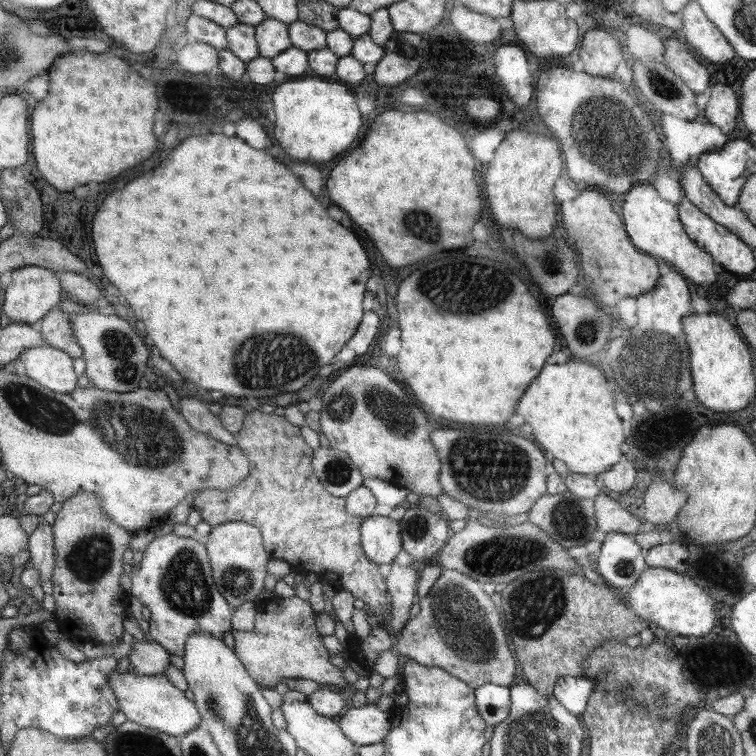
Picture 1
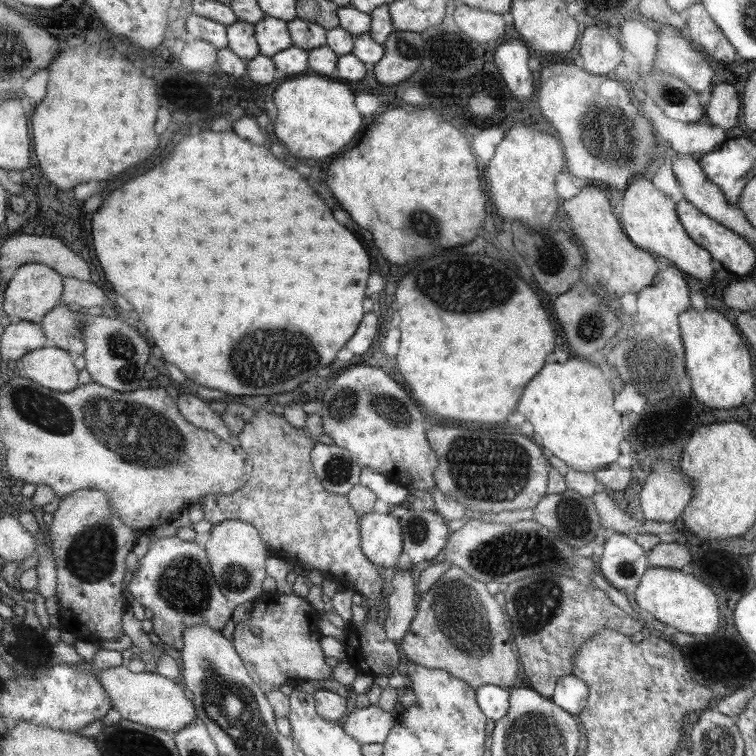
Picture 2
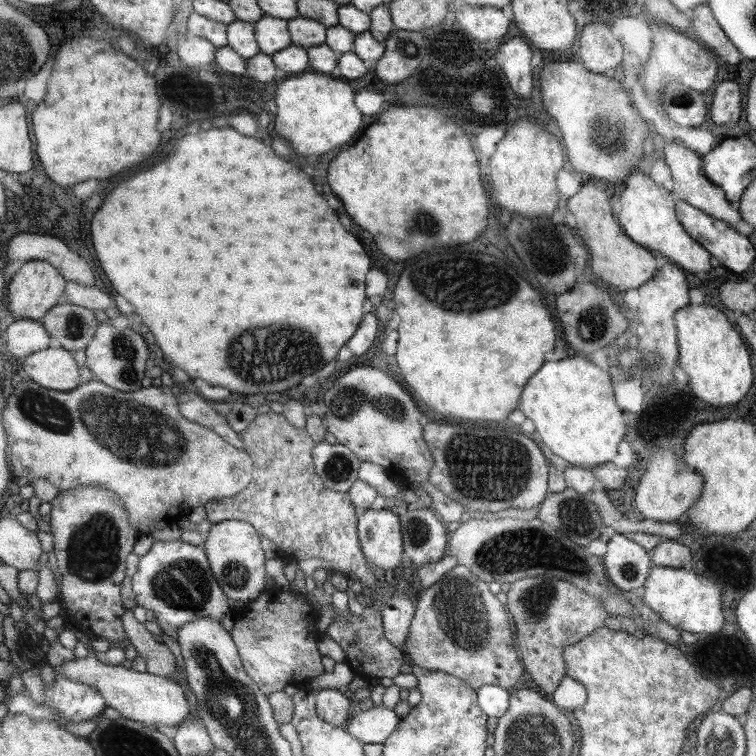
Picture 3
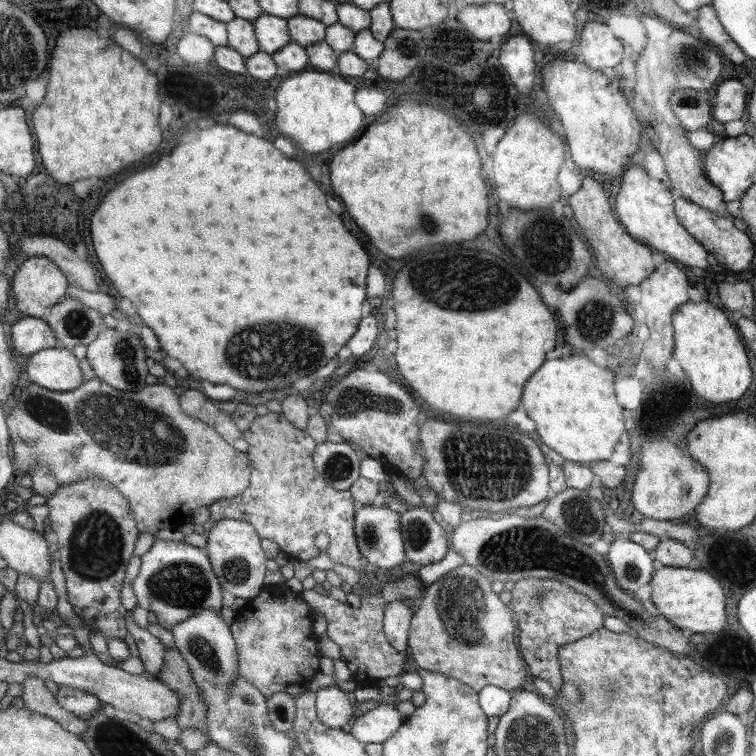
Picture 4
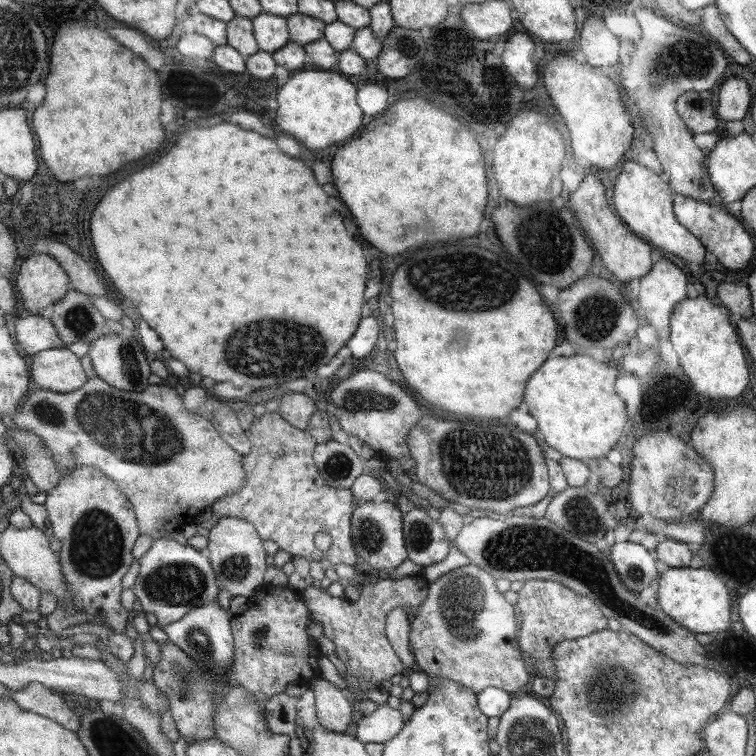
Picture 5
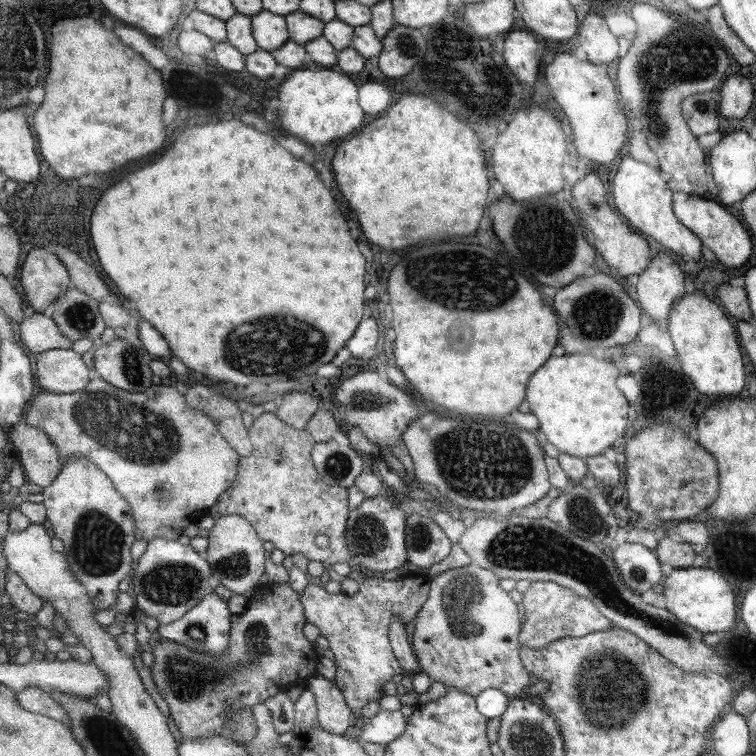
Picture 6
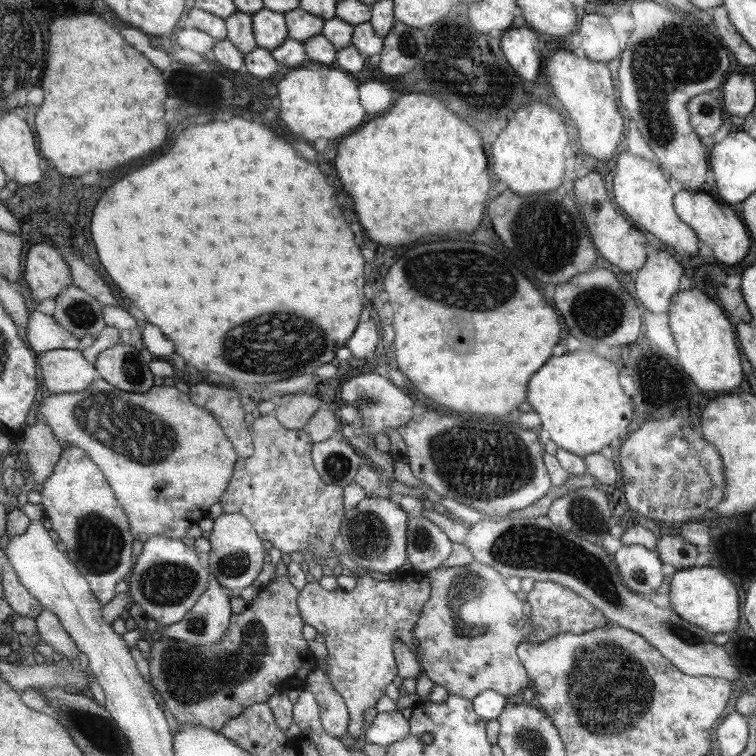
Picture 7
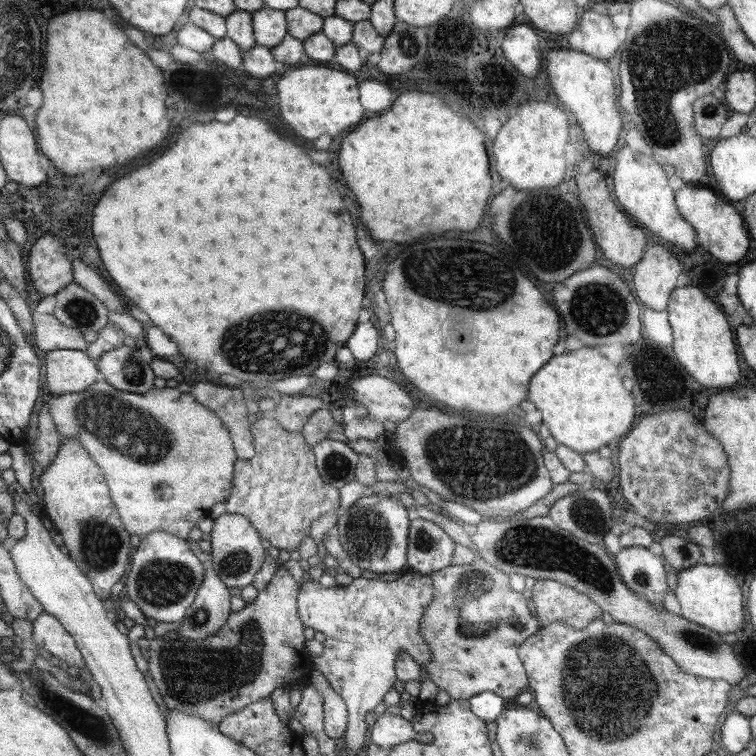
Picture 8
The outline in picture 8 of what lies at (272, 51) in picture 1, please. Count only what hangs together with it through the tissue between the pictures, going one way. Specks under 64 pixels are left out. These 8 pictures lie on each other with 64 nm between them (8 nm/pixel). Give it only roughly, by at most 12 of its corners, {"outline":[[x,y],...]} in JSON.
{"outline":[[283,10],[253,12],[255,41],[272,48],[288,34]]}

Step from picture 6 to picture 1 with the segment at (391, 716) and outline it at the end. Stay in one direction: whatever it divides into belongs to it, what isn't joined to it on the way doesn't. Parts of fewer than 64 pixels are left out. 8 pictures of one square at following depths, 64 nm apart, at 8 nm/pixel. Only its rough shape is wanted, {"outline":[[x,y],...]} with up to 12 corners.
{"outline":[[376,704],[353,707],[337,720],[360,747],[383,743],[390,714]]}

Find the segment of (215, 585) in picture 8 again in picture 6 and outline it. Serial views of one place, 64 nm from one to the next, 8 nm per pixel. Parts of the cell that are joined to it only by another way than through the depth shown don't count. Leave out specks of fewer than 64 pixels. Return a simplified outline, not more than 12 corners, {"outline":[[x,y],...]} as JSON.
{"outline":[[215,591],[180,620],[160,625],[162,639],[221,655],[232,614]]}

